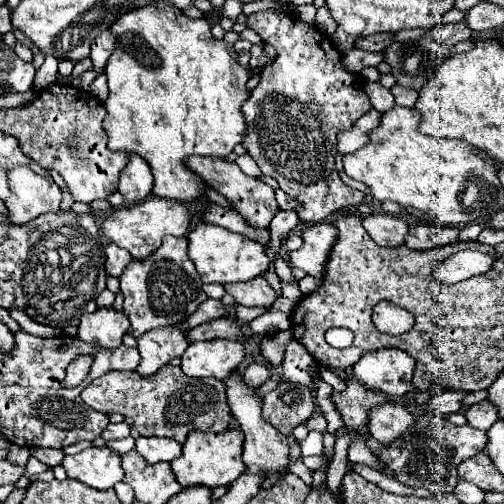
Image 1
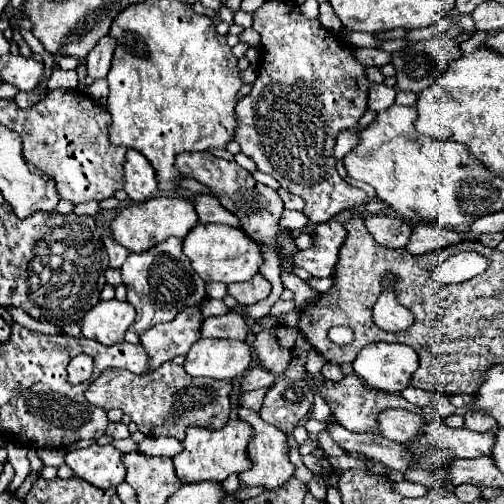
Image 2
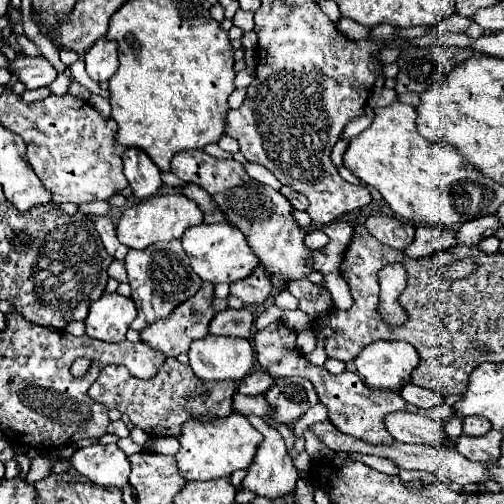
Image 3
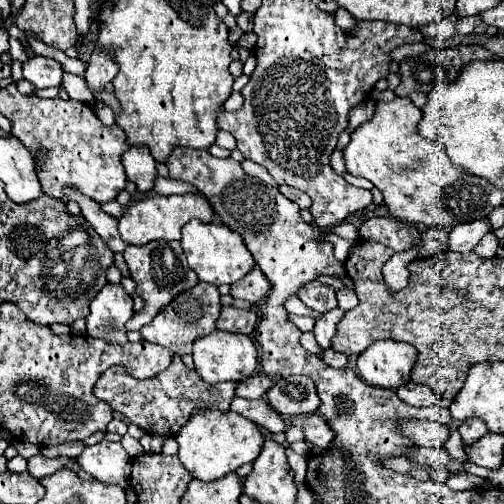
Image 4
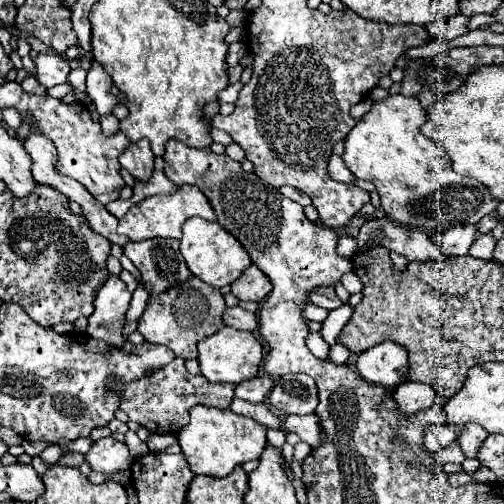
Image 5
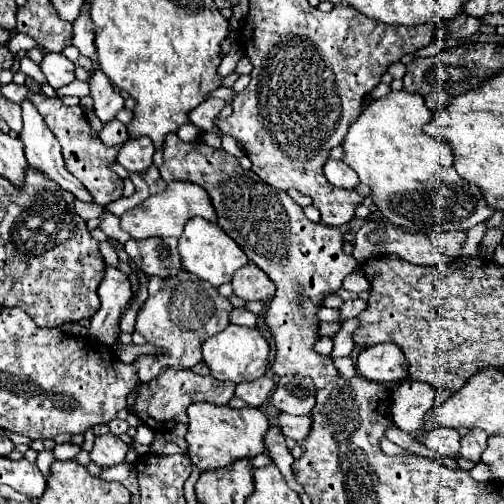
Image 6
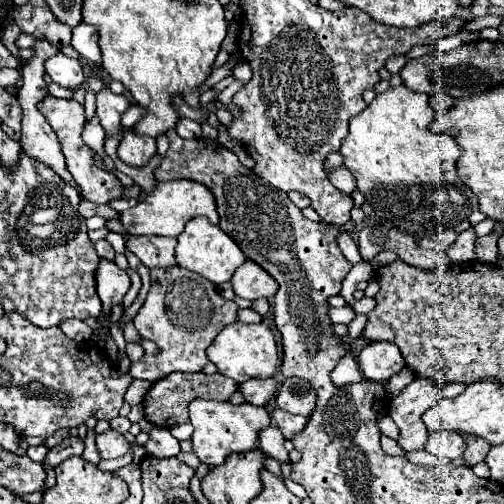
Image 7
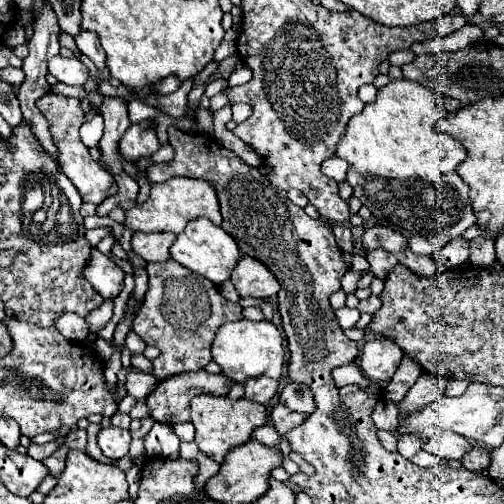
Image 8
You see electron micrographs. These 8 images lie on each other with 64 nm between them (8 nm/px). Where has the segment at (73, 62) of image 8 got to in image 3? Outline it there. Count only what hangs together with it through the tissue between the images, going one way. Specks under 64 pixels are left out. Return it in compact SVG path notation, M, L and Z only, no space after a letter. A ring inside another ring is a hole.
M18 56L8 62L8 70L12 76L16 76L28 90L48 86L56 78L56 70L52 64L44 58L32 58L32 56Z

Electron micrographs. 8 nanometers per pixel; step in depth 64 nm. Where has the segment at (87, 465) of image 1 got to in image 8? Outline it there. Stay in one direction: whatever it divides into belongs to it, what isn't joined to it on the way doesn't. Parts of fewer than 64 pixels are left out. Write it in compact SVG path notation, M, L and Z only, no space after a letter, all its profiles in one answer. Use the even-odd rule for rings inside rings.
M102 428L98 432L98 446L102 450L102 454L106 458L112 458L112 460L118 460L122 456L128 454L128 448L130 448L130 432L128 430L122 430L122 428Z

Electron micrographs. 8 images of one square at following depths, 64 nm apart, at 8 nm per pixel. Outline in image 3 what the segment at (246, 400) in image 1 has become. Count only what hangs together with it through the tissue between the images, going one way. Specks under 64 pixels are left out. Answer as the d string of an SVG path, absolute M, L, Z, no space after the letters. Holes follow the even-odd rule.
M246 416L250 420L250 424L264 436L264 440L258 444L256 448L256 456L254 456L254 462L252 466L248 468L244 480L242 480L242 488L244 490L252 490L256 492L258 496L264 496L264 498L280 498L288 492L292 492L296 488L296 480L298 480L298 470L296 466L292 464L292 460L288 458L288 452L286 452L286 446L284 446L284 440L280 436L280 432L266 424L262 418L258 416Z

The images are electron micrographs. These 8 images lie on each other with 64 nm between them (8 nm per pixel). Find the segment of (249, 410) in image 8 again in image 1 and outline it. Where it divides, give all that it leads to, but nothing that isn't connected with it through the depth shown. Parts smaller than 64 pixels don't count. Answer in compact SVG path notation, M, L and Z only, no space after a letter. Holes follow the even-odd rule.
M226 430L224 434L192 432L188 434L188 440L182 446L182 456L170 462L170 468L176 480L182 484L182 488L230 486L240 474L246 472L246 466L242 462L242 444L244 444L242 430Z

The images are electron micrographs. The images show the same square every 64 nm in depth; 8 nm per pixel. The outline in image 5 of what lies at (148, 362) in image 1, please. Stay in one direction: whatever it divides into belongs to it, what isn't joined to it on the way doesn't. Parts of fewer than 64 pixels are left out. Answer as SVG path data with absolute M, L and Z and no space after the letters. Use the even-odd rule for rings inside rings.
M190 278L188 282L160 294L150 296L148 306L140 318L138 332L144 336L146 342L152 344L164 344L168 346L176 356L188 360L196 358L196 344L214 332L218 332L222 324L222 312L224 312L224 296L220 290L204 284L200 278Z

